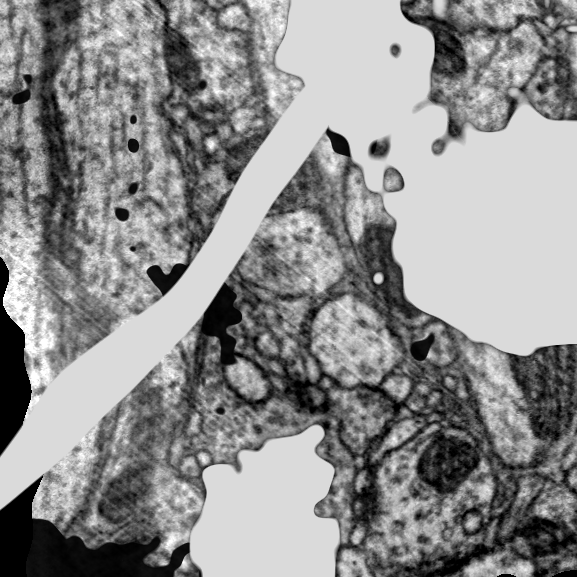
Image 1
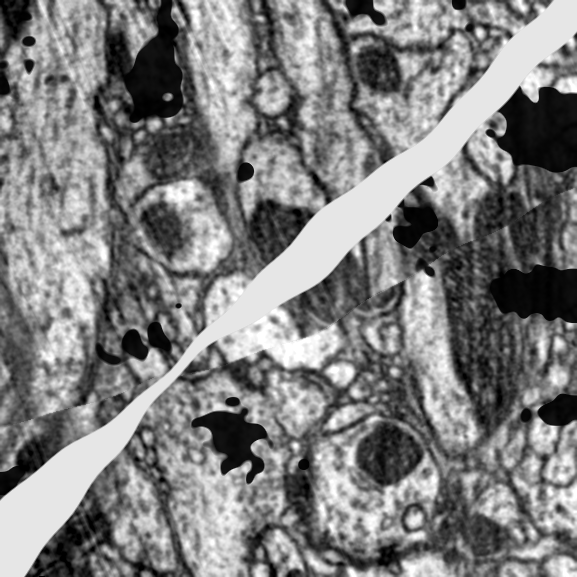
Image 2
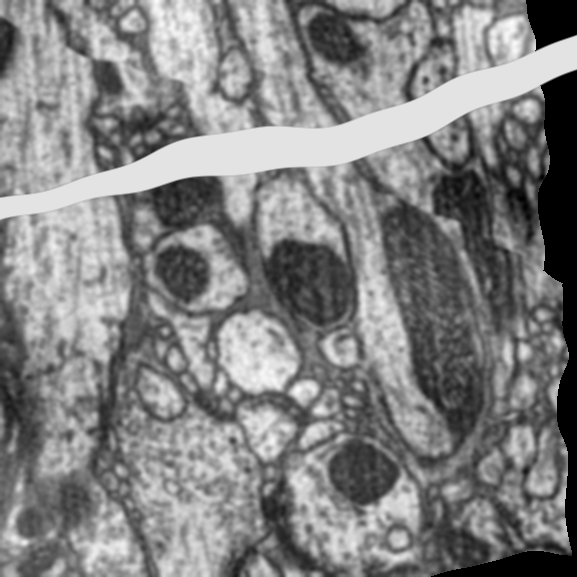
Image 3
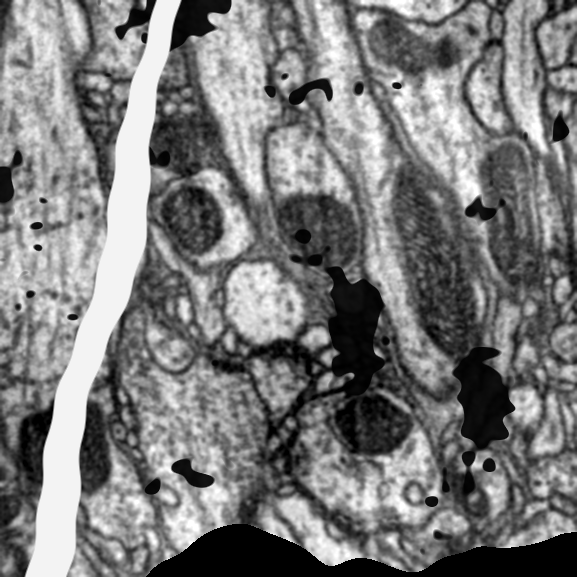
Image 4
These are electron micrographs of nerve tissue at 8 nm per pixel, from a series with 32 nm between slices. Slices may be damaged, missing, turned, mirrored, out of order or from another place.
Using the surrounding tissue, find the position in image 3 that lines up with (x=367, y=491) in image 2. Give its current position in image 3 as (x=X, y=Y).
(x=345, y=510)

